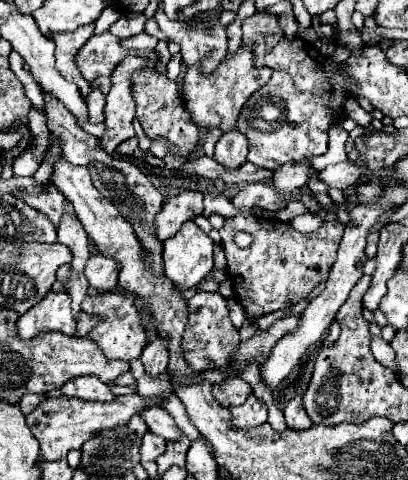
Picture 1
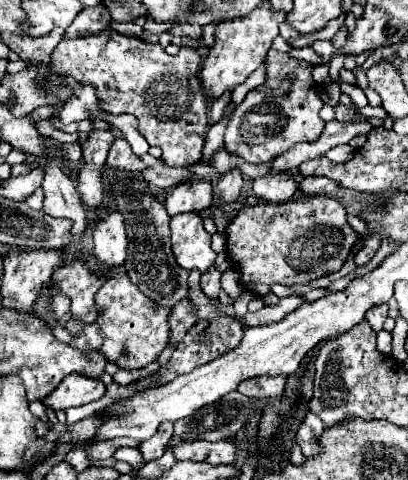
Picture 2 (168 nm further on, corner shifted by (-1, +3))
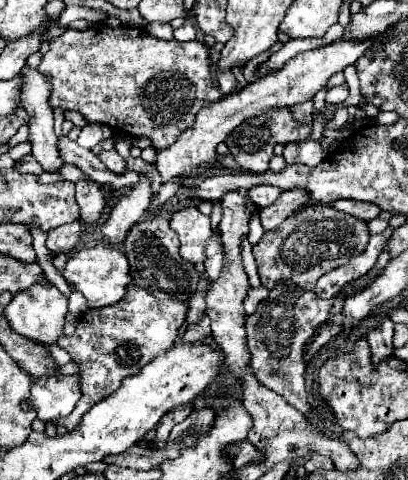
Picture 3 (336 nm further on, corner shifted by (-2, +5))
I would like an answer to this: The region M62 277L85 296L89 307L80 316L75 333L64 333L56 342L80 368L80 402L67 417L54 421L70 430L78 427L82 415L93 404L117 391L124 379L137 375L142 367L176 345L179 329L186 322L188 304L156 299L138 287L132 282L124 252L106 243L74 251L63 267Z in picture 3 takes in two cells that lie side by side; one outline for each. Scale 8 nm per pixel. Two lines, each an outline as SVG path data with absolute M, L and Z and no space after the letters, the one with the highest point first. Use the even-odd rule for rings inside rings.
M106 243L94 247L76 250L63 267L62 277L67 284L81 292L90 309L99 309L114 305L125 295L126 286L132 282L130 265L121 249L108 246Z
M129 282L125 295L114 305L88 309L79 318L75 333L64 333L56 343L65 349L80 368L82 397L71 414L54 421L70 430L77 428L82 415L93 404L117 391L121 382L137 375L142 367L152 363L158 355L167 353L177 341L179 329L186 322L188 304L180 301L159 300L137 284Z

